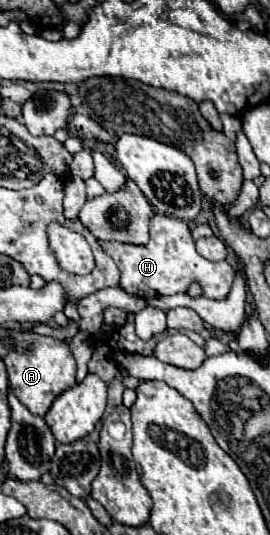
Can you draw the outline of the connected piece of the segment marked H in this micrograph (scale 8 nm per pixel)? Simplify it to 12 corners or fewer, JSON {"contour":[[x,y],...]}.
{"contour":[[154,213],[148,245],[98,241],[136,297],[226,299],[234,269],[196,253],[188,223]]}

